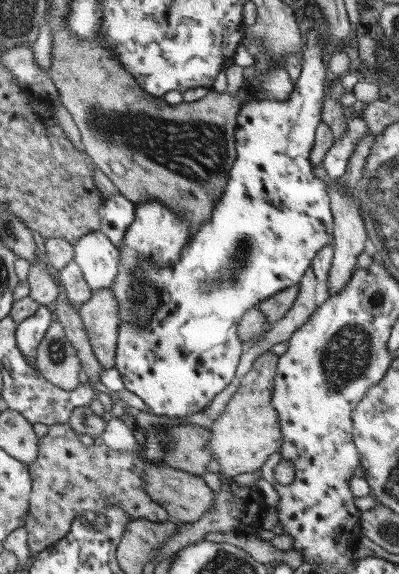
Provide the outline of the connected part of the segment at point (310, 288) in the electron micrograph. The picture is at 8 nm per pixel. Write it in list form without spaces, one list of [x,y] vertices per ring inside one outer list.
[[[314,269],[307,270],[306,276],[300,283],[300,294],[287,314],[271,326],[261,340],[257,340],[251,347],[245,348],[235,377],[241,380],[252,368],[259,355],[269,352],[275,345],[289,342],[293,335],[305,327],[310,318],[317,312],[317,286],[319,280]]]

